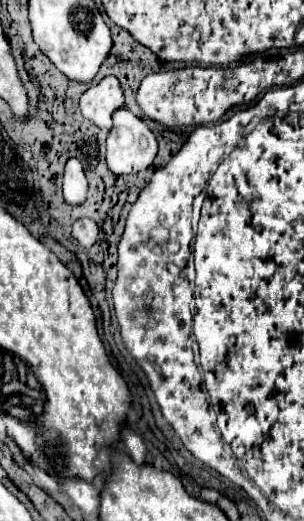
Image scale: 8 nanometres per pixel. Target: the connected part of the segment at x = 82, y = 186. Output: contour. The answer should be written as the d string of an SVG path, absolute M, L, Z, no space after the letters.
M68 158L64 168L64 200L70 204L80 204L86 198L88 182L78 158Z

